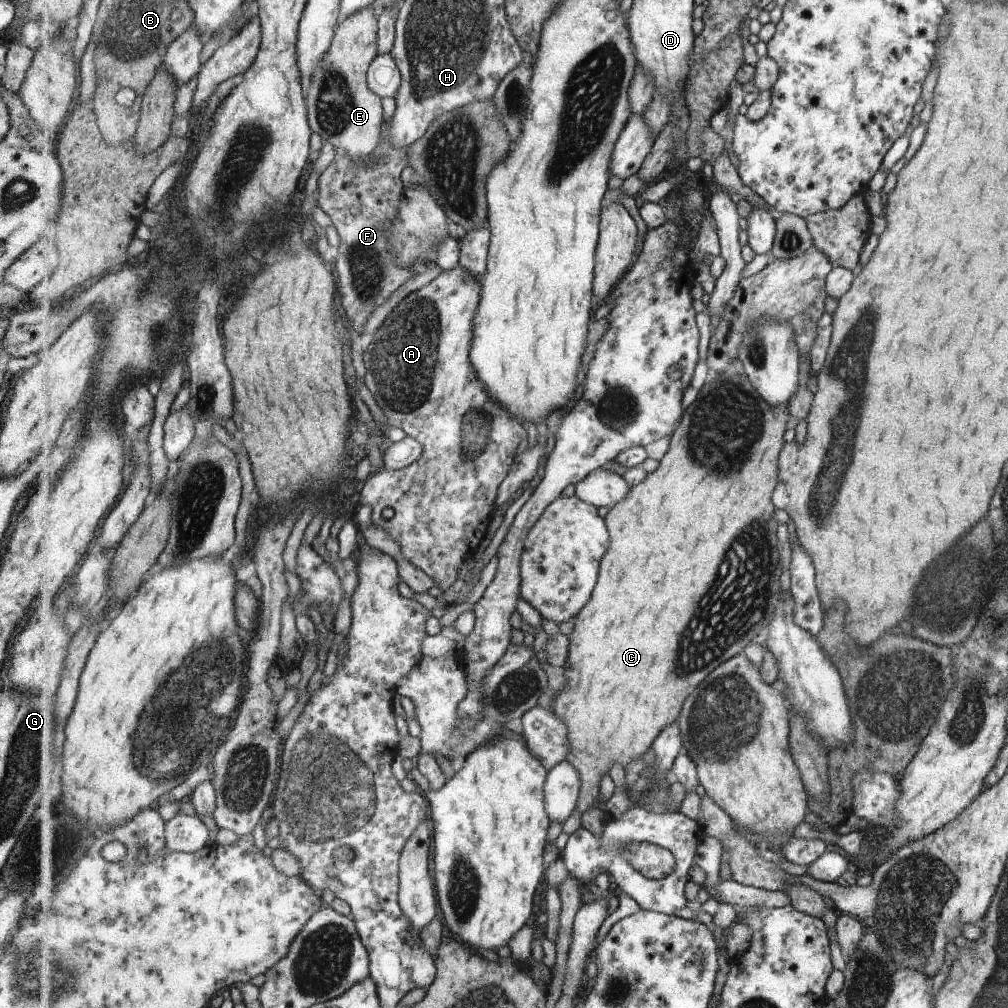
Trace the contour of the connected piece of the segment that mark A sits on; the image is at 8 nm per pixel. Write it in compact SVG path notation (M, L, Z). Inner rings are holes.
M459 265L453 270L442 271L439 276L429 286L424 286L421 290L409 294L401 304L385 320L383 326L375 333L373 338L377 342L368 344L367 352L363 356L363 366L366 369L363 383L366 388L374 395L374 398L379 402L383 414L387 416L387 422L390 426L402 429L407 437L415 438L417 442L423 444L423 456L414 462L411 466L401 470L389 470L384 468L381 472L368 477L364 481L360 493L360 503L365 506L372 506L373 512L371 522L377 528L383 528L389 536L395 540L401 548L402 555L410 562L414 563L417 568L420 568L427 576L433 578L437 583L438 589L444 589L455 580L457 580L457 572L463 562L470 556L473 556L475 550L479 548L479 544L483 542L483 538L487 536L487 528L489 528L489 521L494 513L494 506L500 491L501 484L504 483L505 478L511 471L517 456L517 448L521 444L521 439L524 436L523 424L515 418L511 418L501 404L493 402L485 390L485 386L481 384L481 380L477 378L477 372L471 364L471 349L473 348L473 320L477 316L479 304L481 304L481 293L483 292L483 280L475 278L471 272L467 272L463 266ZM385 508L394 509L394 515L390 519L385 519L381 516L381 512Z

